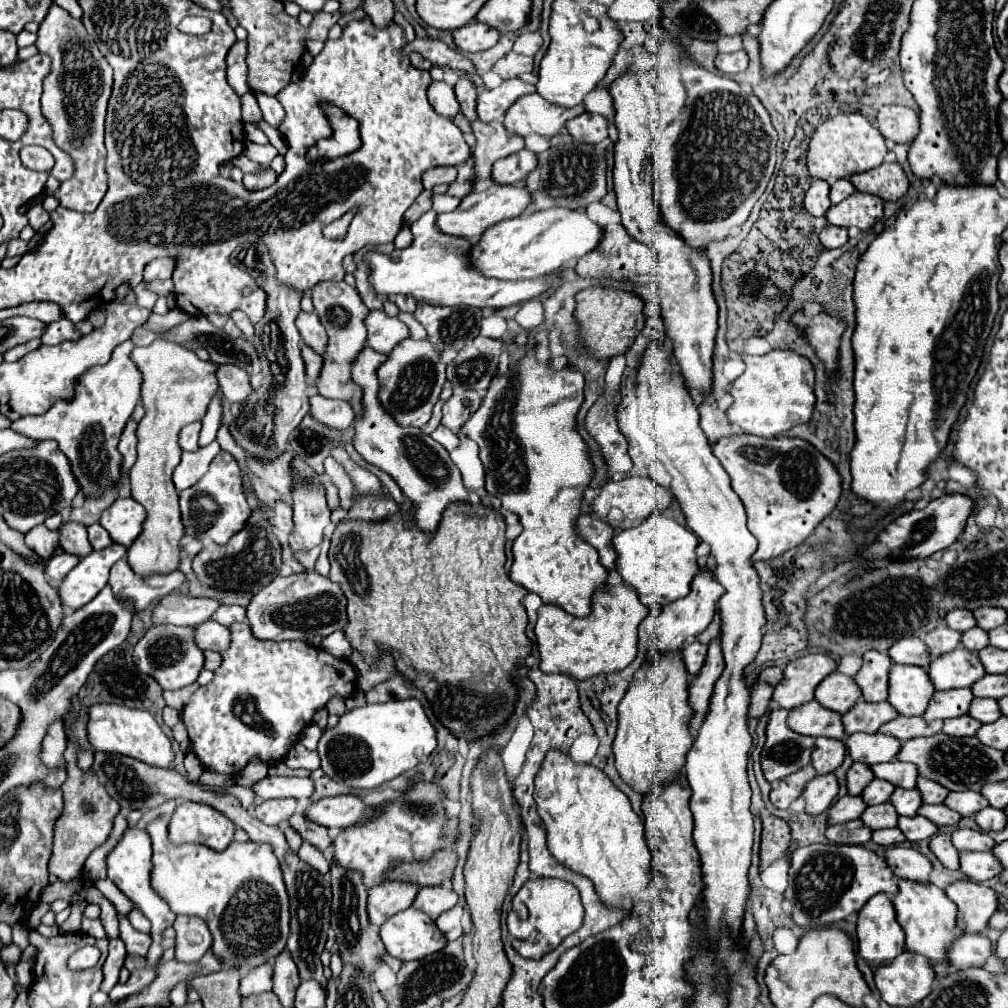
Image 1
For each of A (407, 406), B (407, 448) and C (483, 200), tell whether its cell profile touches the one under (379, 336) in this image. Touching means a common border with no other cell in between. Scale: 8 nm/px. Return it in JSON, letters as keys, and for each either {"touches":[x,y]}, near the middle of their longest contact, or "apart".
{"A":{"touches":[397,344]},"B":{"touches":[375,350]},"C":"apart"}

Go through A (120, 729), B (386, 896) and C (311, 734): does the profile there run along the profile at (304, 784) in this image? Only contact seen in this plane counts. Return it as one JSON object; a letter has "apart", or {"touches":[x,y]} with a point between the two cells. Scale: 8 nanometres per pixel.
{"A":"apart","B":"apart","C":"apart"}

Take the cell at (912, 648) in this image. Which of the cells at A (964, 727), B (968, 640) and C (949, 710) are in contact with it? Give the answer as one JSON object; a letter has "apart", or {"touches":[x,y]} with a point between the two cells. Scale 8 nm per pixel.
{"A":"apart","B":"apart","C":"apart"}

